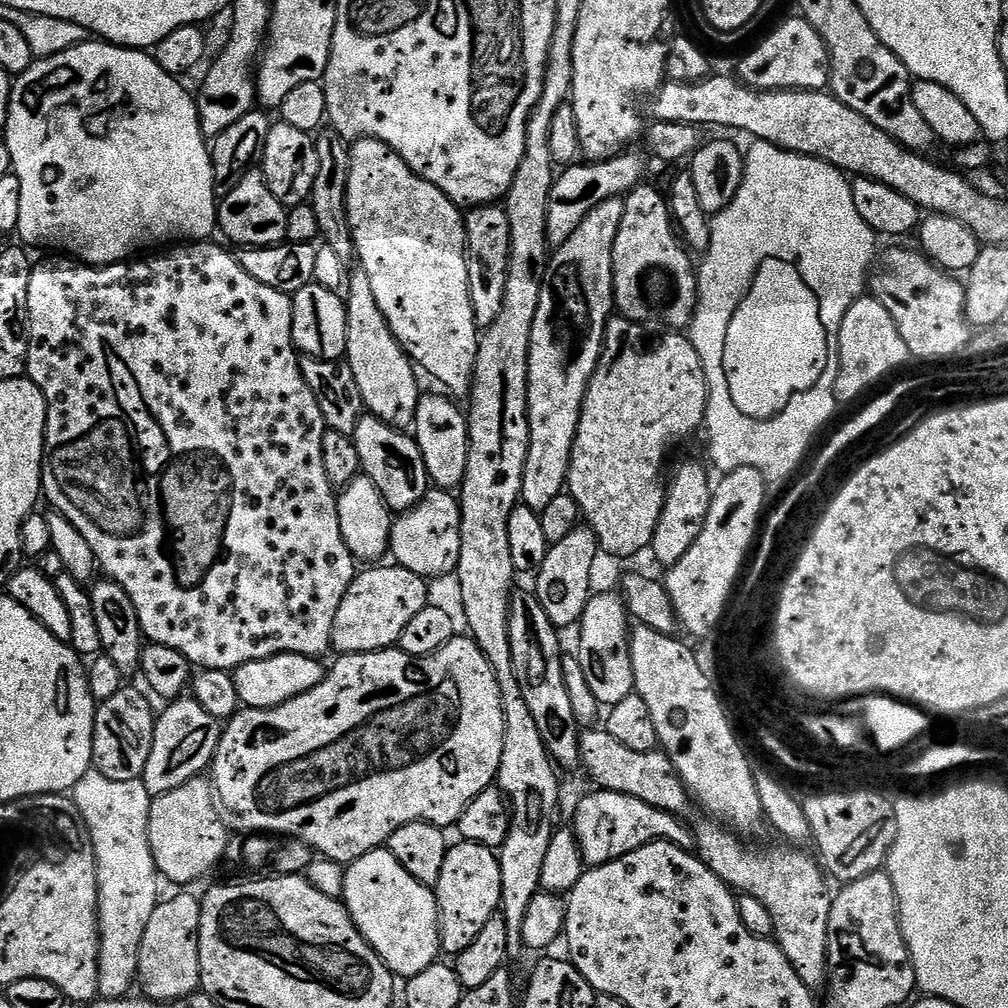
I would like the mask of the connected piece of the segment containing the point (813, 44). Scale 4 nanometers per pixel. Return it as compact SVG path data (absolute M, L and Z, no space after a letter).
M807 19L779 24L741 62L739 83L747 84L757 92L818 92L827 89L832 74L832 57L828 54L827 42L820 37L818 30L814 30L814 26L808 24Z

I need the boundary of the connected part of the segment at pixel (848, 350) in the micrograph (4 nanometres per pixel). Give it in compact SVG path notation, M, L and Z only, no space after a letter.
M865 294L859 300L855 300L846 310L842 318L842 330L838 334L838 378L836 379L836 399L841 405L848 404L851 400L856 400L871 384L879 382L883 376L891 374L895 368L900 368L910 360L906 342L902 342L902 334L898 334L898 326L894 326L894 318L890 318L890 310L882 306L870 294Z

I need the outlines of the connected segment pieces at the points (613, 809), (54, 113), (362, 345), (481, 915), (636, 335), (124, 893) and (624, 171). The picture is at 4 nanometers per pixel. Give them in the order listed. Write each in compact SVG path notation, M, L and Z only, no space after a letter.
M592 790L589 796L577 802L570 827L576 834L585 865L595 866L609 864L656 840L667 840L669 844L691 849L694 844L693 829L687 828L680 819L677 813L650 806L650 802L642 802L642 798L634 798L630 794Z
M85 42L70 50L62 50L62 54L37 59L22 75L15 77L8 103L8 117L2 125L2 138L10 150L12 172L18 178L22 190L18 236L25 240L25 245L57 248L60 254L67 254L81 264L103 266L127 261L145 250L155 249L152 248L155 244L168 246L173 242L204 242L211 237L208 235L212 231L217 231L218 197L214 186L210 144L202 134L193 93L188 93L180 83L177 77L158 66L155 55L138 48L122 48L107 42Z
M353 271L346 280L346 303L348 313L346 314L346 350L344 355L346 362L350 366L350 371L354 373L354 378L358 382L358 390L362 393L362 402L367 415L378 418L386 426L390 426L399 432L408 432L415 425L418 402L422 395L420 384L416 381L418 375L412 359L404 351L404 347L397 342L382 310L378 310L378 302L374 302L374 289L370 286L370 278L362 271Z
M453 843L446 854L446 862L442 862L442 874L438 874L434 891L440 919L440 951L445 957L455 958L466 950L466 946L470 946L470 942L474 942L474 938L478 938L486 922L501 911L502 870L499 855L481 844Z
M617 315L608 321L604 349L582 402L568 467L566 491L578 502L583 523L596 536L599 551L612 556L636 556L643 548L651 549L666 491L665 477L660 477L664 472L664 455L668 448L690 439L699 428L701 431L708 414L708 383L702 358L698 358L691 339L672 330L657 344L648 344L648 332L645 325L625 316Z
M89 770L76 783L70 793L70 799L76 806L79 819L86 829L94 850L96 873L100 887L98 905L98 975L100 977L99 995L105 1000L119 1000L127 997L128 992L137 983L138 954L142 946L142 934L146 934L146 922L154 914L156 905L162 899L160 884L162 877L156 871L154 854L148 841L148 823L150 806L154 797L146 790L143 779L130 782L114 782L95 770Z
M628 150L608 160L595 162L577 162L565 167L556 177L550 190L550 206L548 207L548 243L558 249L578 230L582 218L594 210L594 206L602 206L610 198L628 195L634 188L639 188L644 176L644 160L638 153Z

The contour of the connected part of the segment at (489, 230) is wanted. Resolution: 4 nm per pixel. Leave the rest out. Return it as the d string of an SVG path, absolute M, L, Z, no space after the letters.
M499 203L484 204L471 209L464 216L464 240L468 243L468 293L474 306L477 329L488 328L498 310L502 310L502 298L506 294L506 274L510 258L510 218Z

